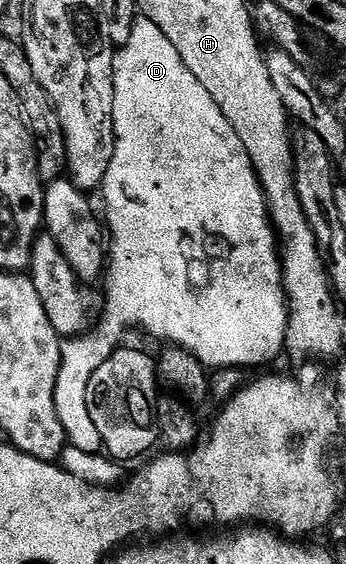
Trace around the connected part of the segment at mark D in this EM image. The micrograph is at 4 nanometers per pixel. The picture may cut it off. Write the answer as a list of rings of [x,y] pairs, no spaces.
[[[139,16],[133,22],[131,36],[127,44],[123,44],[116,51],[113,59],[113,87],[115,88],[115,100],[113,101],[113,134],[117,139],[111,156],[111,164],[107,168],[107,176],[103,183],[105,190],[105,218],[107,223],[107,273],[104,275],[103,301],[105,310],[101,313],[101,320],[88,334],[80,338],[70,338],[61,344],[61,367],[55,384],[55,408],[59,412],[59,420],[65,429],[65,437],[68,445],[79,448],[79,452],[102,453],[103,447],[99,428],[95,428],[95,420],[91,420],[87,408],[87,384],[93,373],[99,368],[99,364],[106,362],[113,355],[114,350],[122,345],[121,337],[132,326],[138,326],[146,330],[153,338],[162,338],[165,344],[194,354],[206,368],[213,372],[242,368],[241,366],[265,366],[268,362],[276,360],[280,354],[286,353],[285,337],[287,336],[287,324],[289,323],[289,308],[285,297],[285,285],[281,275],[281,256],[279,243],[269,221],[269,206],[265,203],[265,193],[261,191],[261,185],[257,179],[257,173],[253,170],[251,160],[247,156],[247,148],[243,148],[243,140],[227,124],[227,116],[219,112],[219,104],[211,100],[211,92],[195,80],[195,72],[183,64],[183,56],[175,52],[175,44],[151,24],[151,20]]]

